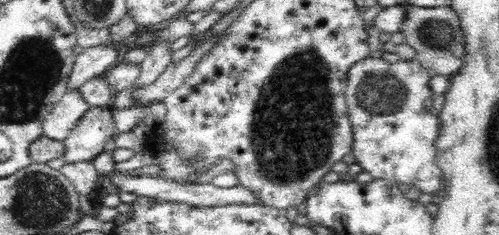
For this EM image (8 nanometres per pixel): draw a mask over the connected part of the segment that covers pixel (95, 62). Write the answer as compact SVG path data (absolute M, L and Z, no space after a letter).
M114 36L115 44L97 45L86 48L84 52L77 55L72 66L72 71L67 80L67 90L80 88L85 82L92 78L104 77L107 68L113 65L119 52L117 51L118 40Z

